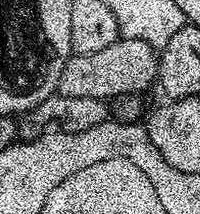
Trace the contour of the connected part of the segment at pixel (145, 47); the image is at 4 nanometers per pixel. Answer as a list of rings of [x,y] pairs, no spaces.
[[[118,38],[95,54],[74,54],[59,74],[57,92],[67,98],[99,98],[112,102],[123,94],[145,94],[158,79],[159,56],[147,42]]]

